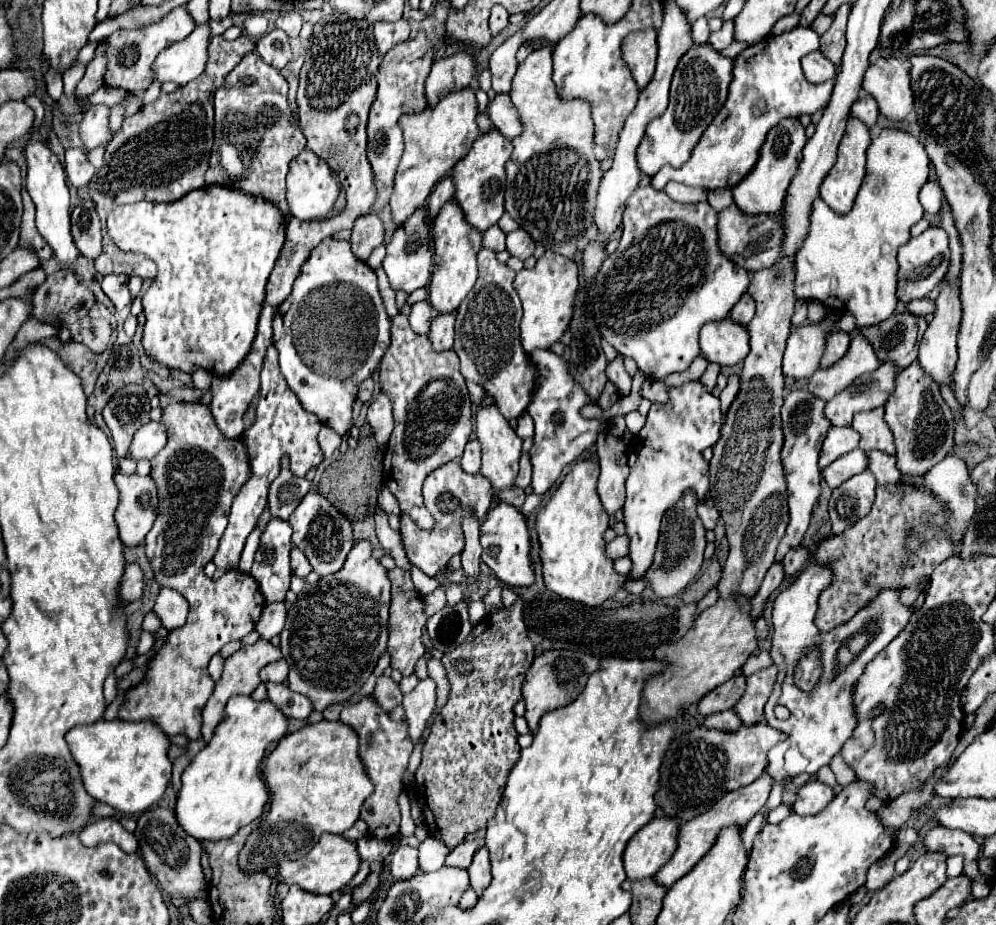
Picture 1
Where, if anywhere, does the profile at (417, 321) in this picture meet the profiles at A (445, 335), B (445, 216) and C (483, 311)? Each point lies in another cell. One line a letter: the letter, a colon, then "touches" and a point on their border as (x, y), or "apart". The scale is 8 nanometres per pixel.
A: touches (430, 324)
B: touches (430, 306)
C: apart

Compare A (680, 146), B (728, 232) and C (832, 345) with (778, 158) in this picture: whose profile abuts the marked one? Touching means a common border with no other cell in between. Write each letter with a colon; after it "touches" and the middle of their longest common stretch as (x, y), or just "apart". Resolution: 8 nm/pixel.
A: apart
B: touches (754, 215)
C: apart

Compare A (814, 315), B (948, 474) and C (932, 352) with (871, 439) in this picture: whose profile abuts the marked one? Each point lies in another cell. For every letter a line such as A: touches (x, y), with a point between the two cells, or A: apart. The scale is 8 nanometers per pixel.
A: apart
B: apart
C: apart

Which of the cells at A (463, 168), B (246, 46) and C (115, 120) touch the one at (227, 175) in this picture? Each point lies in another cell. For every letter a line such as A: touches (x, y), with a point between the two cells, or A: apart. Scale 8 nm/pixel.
A: apart
B: touches (213, 114)
C: apart

